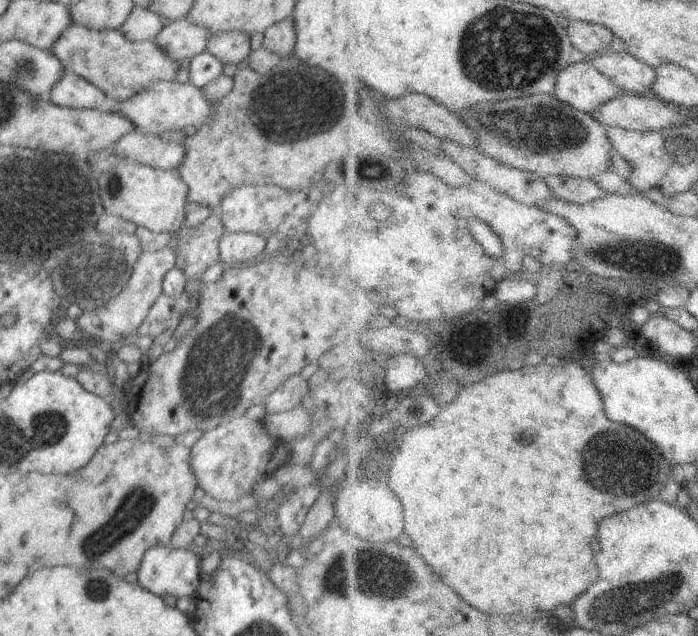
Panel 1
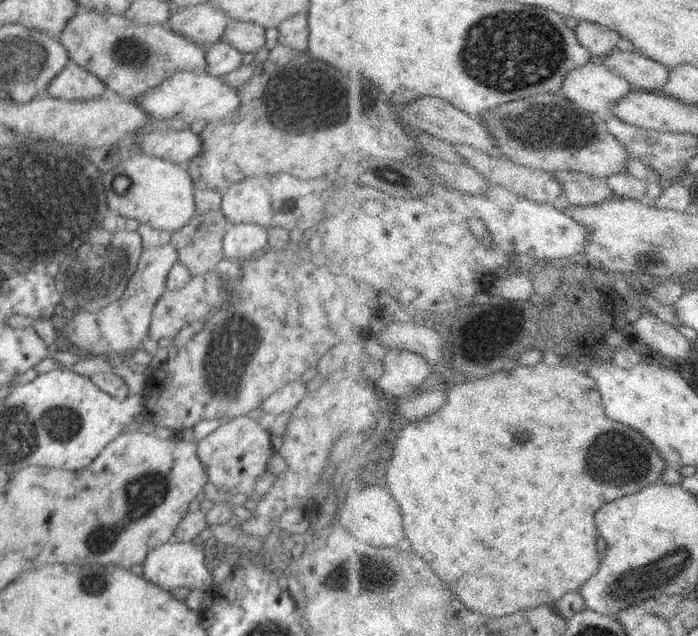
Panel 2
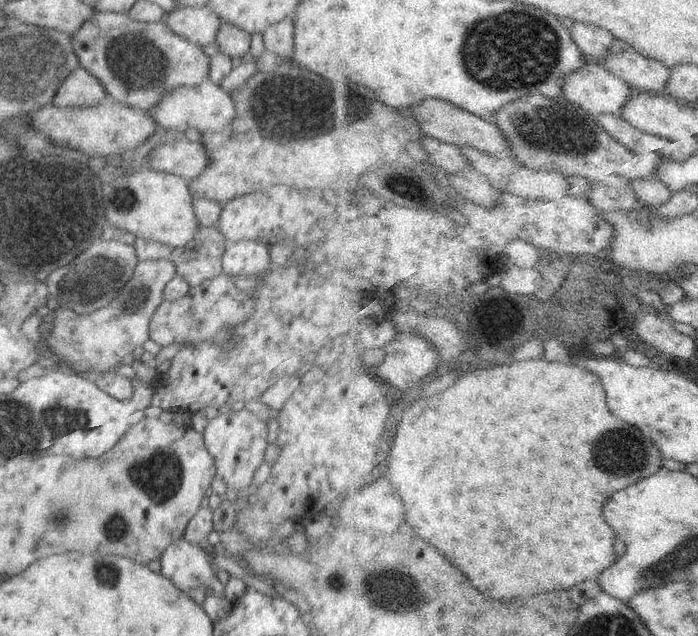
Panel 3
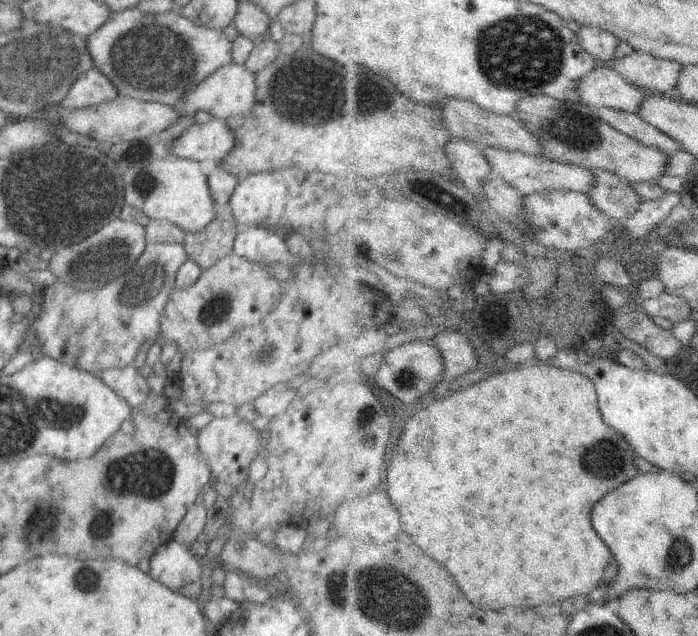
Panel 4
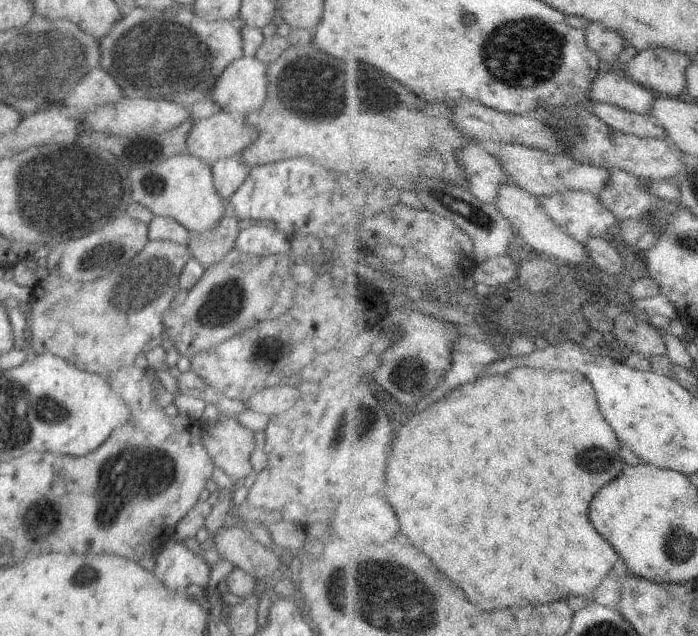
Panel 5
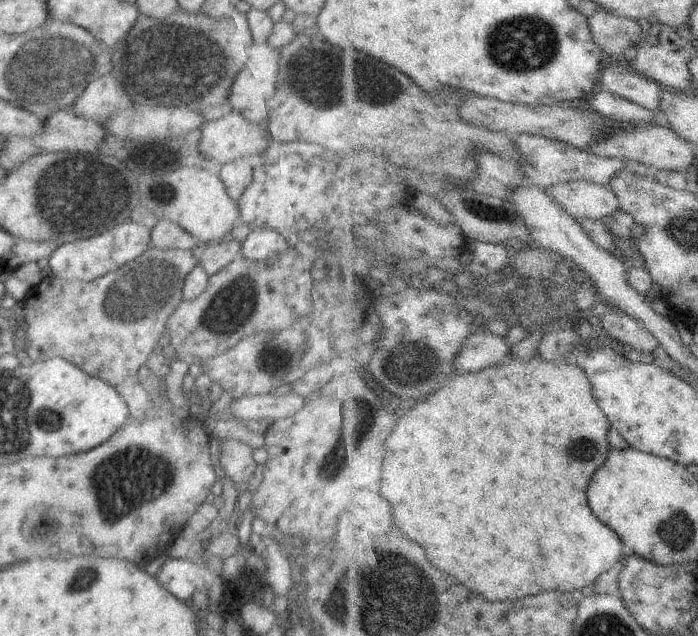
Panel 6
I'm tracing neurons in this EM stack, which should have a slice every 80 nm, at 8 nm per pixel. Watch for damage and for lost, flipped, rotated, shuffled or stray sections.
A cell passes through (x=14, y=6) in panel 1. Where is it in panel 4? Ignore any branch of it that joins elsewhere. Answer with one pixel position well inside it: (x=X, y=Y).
(x=76, y=11)

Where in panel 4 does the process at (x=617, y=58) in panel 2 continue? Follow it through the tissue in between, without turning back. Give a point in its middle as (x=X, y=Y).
(x=655, y=75)

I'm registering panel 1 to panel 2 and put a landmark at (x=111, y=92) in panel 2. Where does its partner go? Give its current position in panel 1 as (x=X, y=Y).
(x=114, y=98)

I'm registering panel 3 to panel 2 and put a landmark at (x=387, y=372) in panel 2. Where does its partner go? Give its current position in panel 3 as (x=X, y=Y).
(x=389, y=361)

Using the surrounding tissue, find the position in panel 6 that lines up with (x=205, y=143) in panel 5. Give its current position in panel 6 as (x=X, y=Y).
(x=207, y=151)

